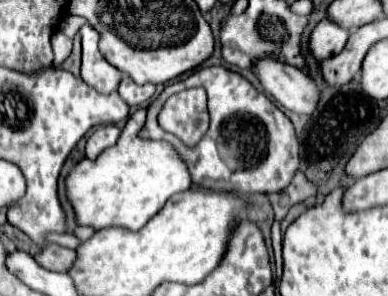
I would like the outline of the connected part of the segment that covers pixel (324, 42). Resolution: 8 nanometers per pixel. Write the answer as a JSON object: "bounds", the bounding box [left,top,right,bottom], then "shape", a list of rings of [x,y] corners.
{"bounds":[309,18,349,62],"shape":[[[325,18],[313,28],[313,32],[309,36],[309,52],[315,60],[321,62],[321,60],[341,52],[347,38],[349,38],[347,30],[339,28],[337,24],[333,24],[331,20]]]}

